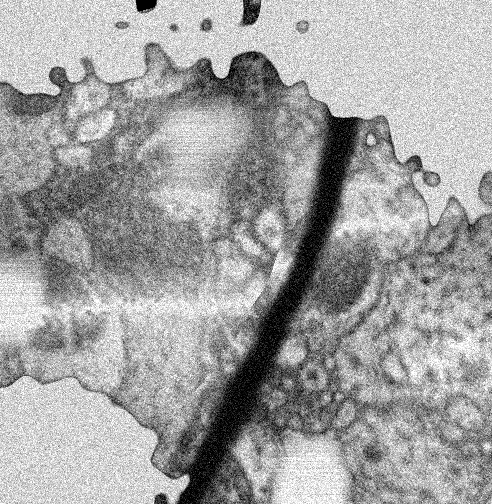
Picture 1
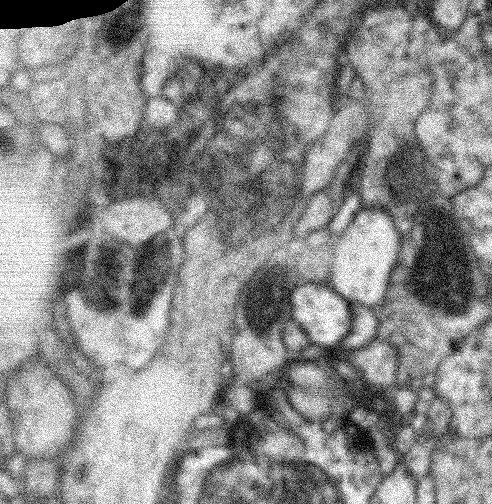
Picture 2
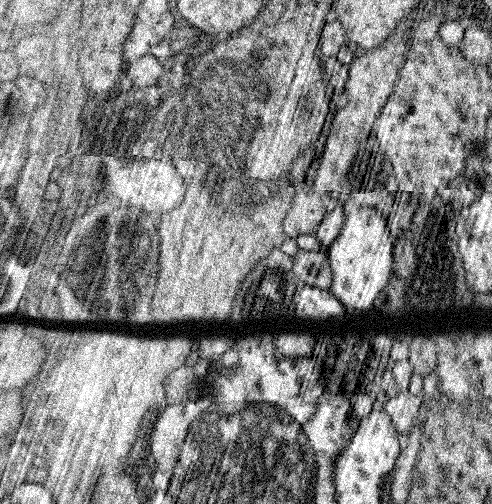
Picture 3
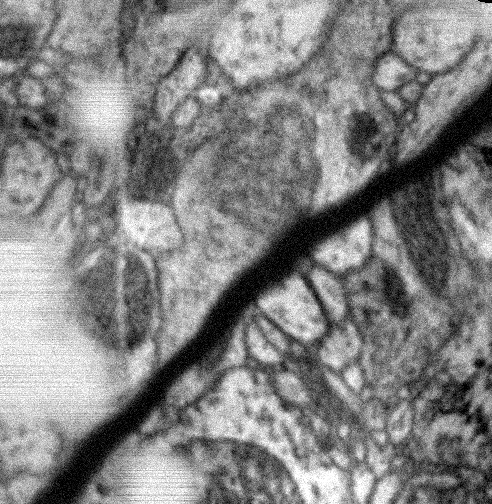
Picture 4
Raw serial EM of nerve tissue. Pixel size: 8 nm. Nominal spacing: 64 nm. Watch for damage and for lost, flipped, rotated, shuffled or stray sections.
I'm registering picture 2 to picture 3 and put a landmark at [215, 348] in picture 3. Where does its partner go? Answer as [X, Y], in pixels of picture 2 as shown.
[238, 405]

